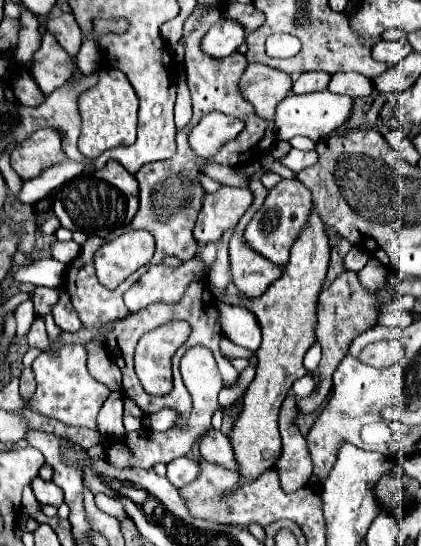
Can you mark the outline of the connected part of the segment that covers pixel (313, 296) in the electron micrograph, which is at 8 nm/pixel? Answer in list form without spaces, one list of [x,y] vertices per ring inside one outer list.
[[[312,209],[308,225],[302,229],[290,249],[290,261],[288,265],[284,265],[282,277],[276,279],[262,297],[242,303],[258,317],[258,323],[262,327],[262,345],[256,351],[256,377],[244,393],[244,409],[230,433],[236,461],[240,463],[240,475],[244,479],[258,477],[260,473],[264,473],[264,469],[274,467],[280,459],[282,439],[278,431],[278,413],[282,401],[292,389],[292,383],[308,373],[302,365],[302,359],[316,341],[316,305],[326,281],[328,263],[330,237],[326,233],[326,223],[318,215],[318,211]]]

